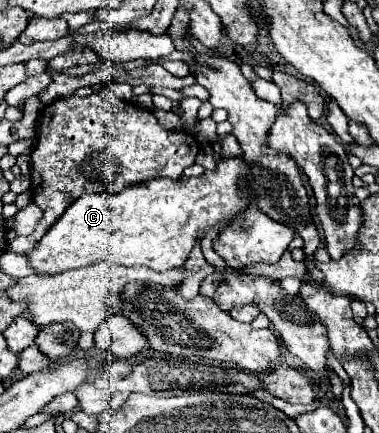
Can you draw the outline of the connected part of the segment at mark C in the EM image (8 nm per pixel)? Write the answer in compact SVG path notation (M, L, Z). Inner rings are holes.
M232 156L222 158L214 170L206 170L196 178L154 178L142 184L132 184L118 194L84 194L62 214L54 226L50 226L36 250L28 254L32 268L36 268L40 274L60 274L104 260L122 266L148 266L156 272L184 266L198 240L202 240L212 228L222 230L232 226L236 218L254 202L252 184L256 178L252 176L252 170L256 166L258 164L248 164L240 156Z

